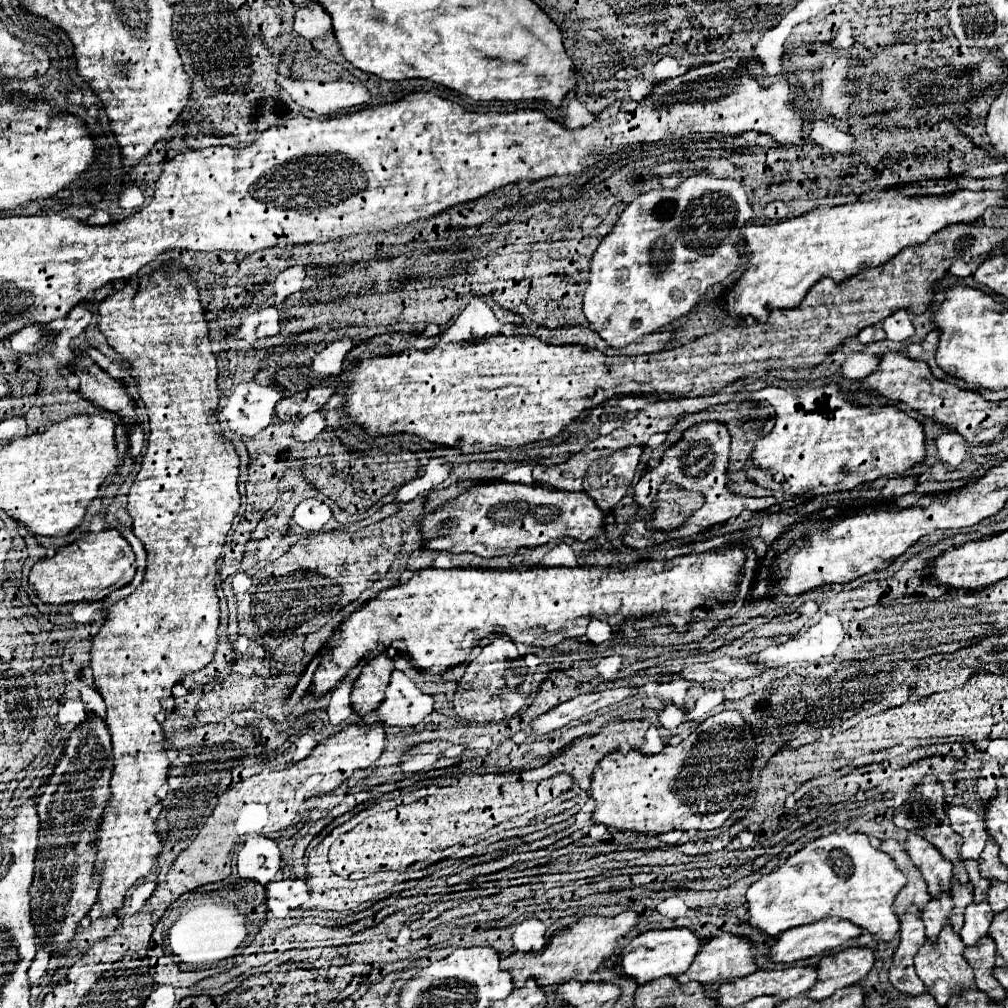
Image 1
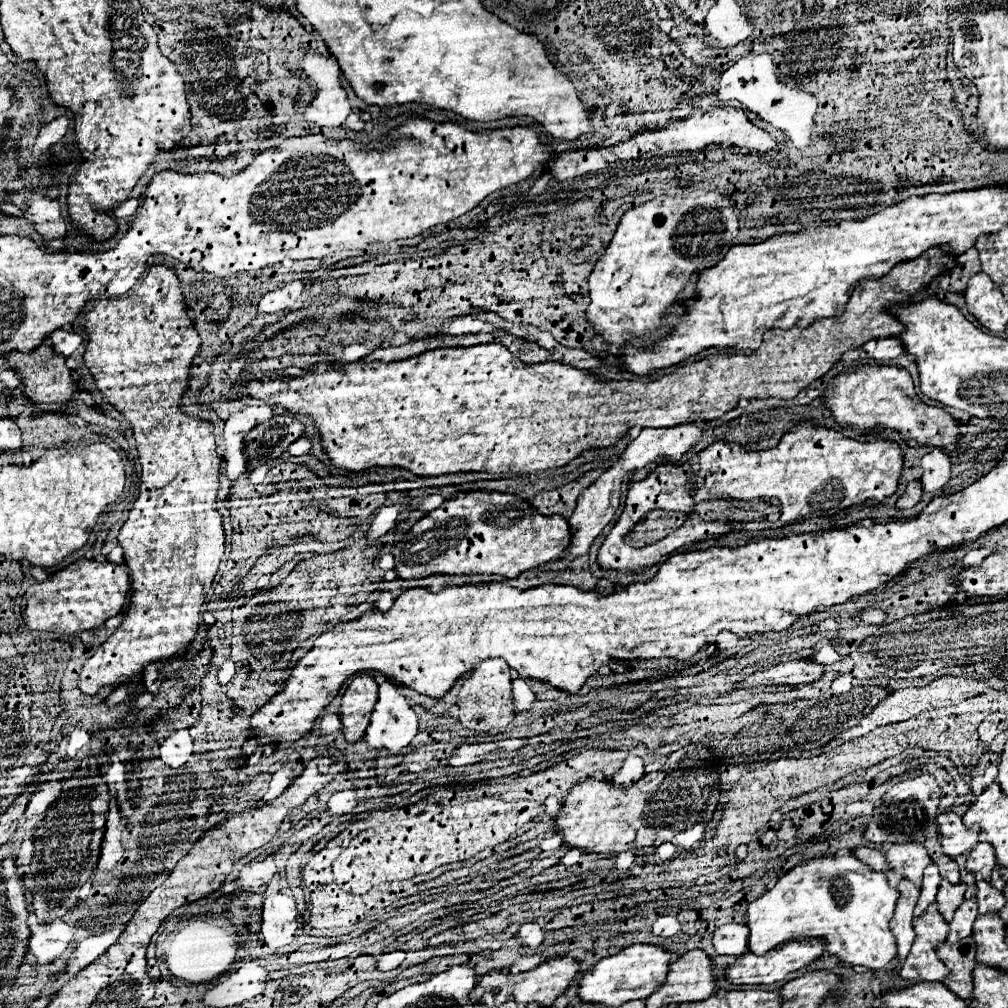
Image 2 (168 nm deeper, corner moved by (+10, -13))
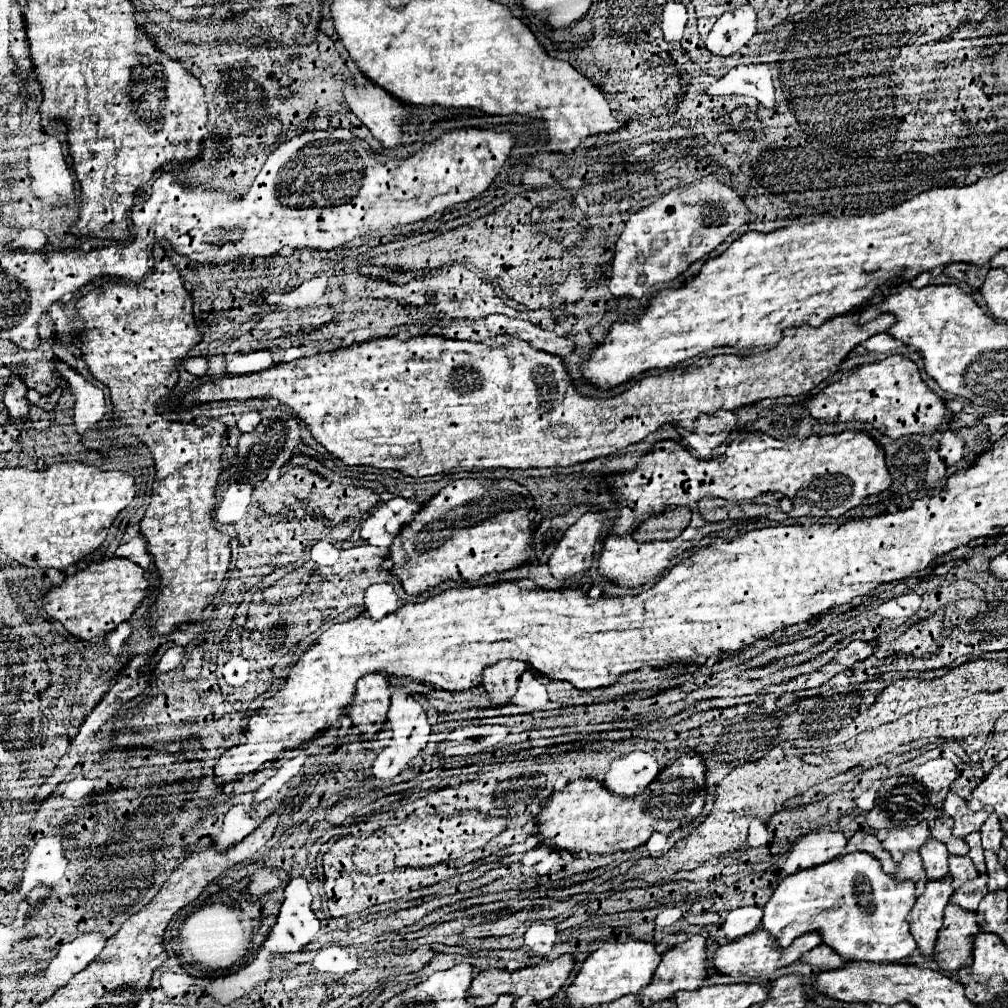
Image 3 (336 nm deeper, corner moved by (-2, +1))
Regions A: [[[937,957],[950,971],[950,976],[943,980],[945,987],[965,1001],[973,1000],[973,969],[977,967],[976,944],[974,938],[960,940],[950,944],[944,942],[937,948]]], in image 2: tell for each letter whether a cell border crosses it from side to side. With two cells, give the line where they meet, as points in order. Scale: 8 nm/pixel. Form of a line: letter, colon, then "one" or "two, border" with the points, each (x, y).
A: one

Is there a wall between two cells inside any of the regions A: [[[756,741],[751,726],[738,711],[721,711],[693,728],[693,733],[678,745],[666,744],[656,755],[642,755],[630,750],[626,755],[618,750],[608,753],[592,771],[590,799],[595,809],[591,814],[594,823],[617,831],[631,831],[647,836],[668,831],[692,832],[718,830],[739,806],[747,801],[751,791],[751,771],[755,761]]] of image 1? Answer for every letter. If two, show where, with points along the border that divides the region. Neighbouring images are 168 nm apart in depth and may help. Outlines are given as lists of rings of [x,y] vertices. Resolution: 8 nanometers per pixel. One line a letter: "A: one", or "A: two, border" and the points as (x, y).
A: one

